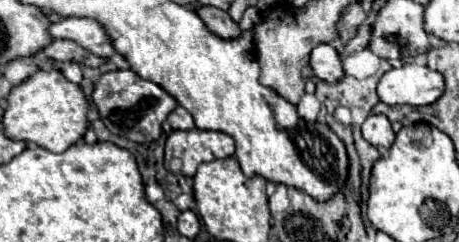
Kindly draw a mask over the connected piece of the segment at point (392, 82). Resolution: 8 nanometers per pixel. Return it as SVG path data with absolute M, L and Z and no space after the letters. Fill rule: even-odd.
M417 62L403 64L401 68L391 68L377 84L379 100L397 106L427 106L433 104L443 94L443 76Z

